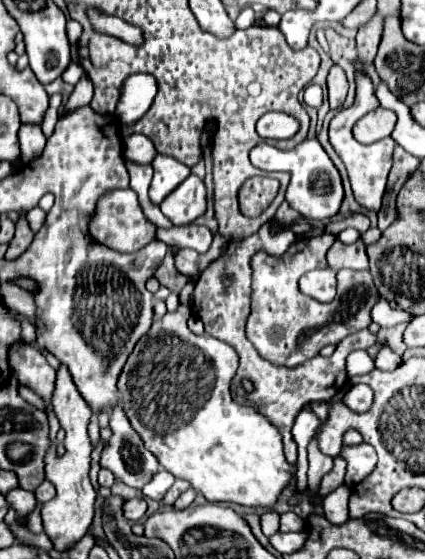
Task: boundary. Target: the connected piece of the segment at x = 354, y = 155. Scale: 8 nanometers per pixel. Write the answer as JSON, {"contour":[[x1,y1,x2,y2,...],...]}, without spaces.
{"contour":[[357,73,357,97,355,97,355,103,349,107,349,109,343,109,341,113,337,113,331,123,329,123,329,141,333,145,333,149,337,151,337,155,341,157,341,161,345,163,347,167,347,173,349,173,349,181,351,181,351,187,353,187,353,193,355,193,355,199,367,207,367,209,373,209,373,211,379,211,381,209,381,199,383,199,383,193,385,193,385,183,387,183,387,173,391,169,391,155,393,155,393,147,395,147,395,141,393,139,381,139,377,143,371,143,371,145,363,145,359,141,355,141,351,129,353,125,369,111,377,109,379,107,379,101,375,97,375,91,373,91,373,85,371,85,371,79,365,77,363,73]]}

